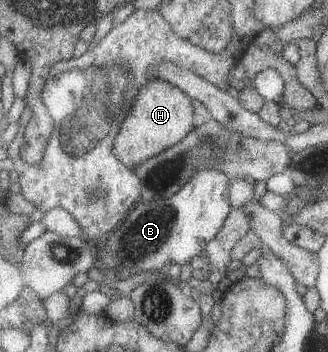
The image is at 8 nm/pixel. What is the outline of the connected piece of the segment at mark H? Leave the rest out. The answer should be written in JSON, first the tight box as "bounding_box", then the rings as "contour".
{"bounding_box":[116,78,200,170],"contour":[[[156,78],[141,89],[139,99],[116,139],[116,153],[121,161],[135,170],[143,161],[187,139],[200,121],[191,95],[171,81]]]}

